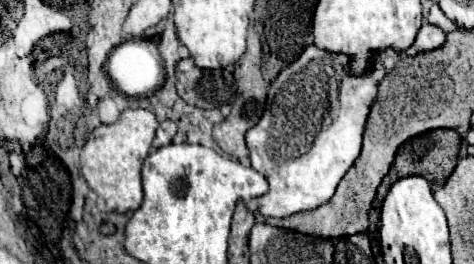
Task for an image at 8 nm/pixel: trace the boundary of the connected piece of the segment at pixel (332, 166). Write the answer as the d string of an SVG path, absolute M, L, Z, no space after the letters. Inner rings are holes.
M424 24L420 28L414 44L408 50L404 50L400 54L394 52L394 50L384 50L378 56L378 60L376 60L378 64L374 66L374 70L366 76L346 74L348 56L330 54L330 52L320 50L316 46L308 46L302 52L302 56L296 62L292 62L290 66L286 66L278 74L278 78L272 82L272 86L268 90L268 102L270 102L268 110L264 112L260 122L246 132L246 144L248 144L248 150L250 150L252 168L258 170L260 174L264 174L268 184L270 184L270 190L264 196L254 198L250 202L250 210L252 212L258 210L262 216L286 218L290 214L304 212L304 210L314 210L314 208L326 204L334 196L334 190L336 190L338 182L342 180L342 176L348 172L348 168L354 164L354 160L360 154L362 132L364 132L368 110L370 110L370 106L376 98L378 82L386 76L386 72L390 72L394 68L394 64L402 56L414 56L418 52L434 50L434 48L440 48L444 42L446 42L446 32L442 28L438 28L434 24ZM338 82L342 82L340 84L340 112L338 112ZM334 114L338 114L336 120L334 120Z

